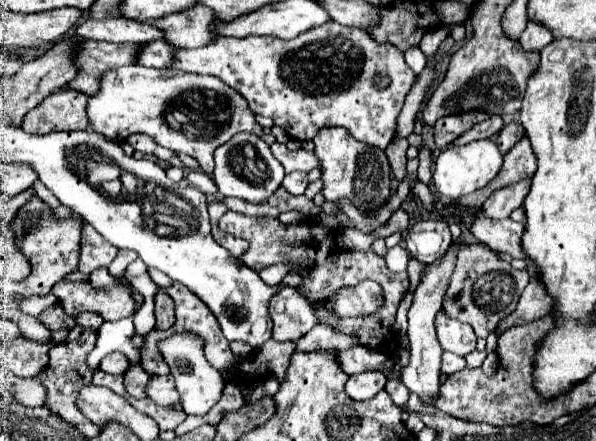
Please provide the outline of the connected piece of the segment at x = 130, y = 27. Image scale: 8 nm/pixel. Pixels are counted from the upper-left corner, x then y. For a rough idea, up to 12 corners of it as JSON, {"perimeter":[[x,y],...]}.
{"perimeter":[[130,18],[86,20],[76,34],[86,40],[136,42],[160,40],[154,24]]}

